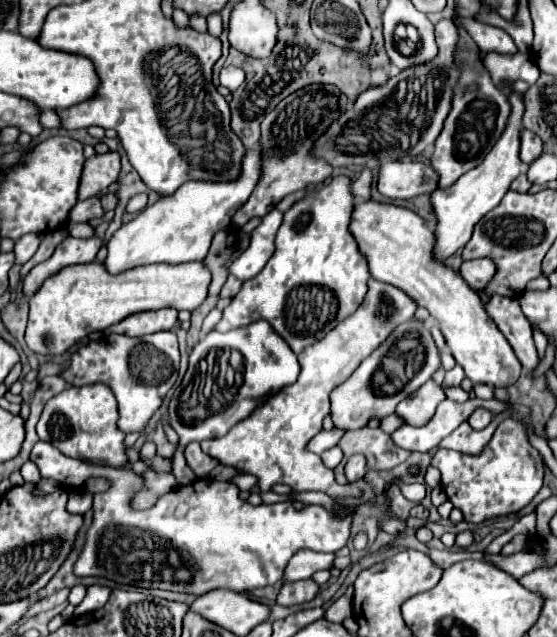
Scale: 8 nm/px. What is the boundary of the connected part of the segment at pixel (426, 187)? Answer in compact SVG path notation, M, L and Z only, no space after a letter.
M394 160L380 166L378 190L390 200L408 200L438 188L438 172L416 160Z

